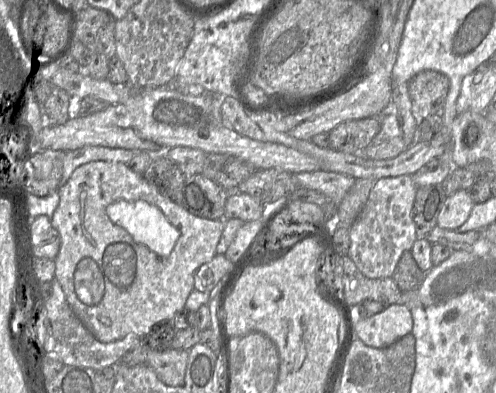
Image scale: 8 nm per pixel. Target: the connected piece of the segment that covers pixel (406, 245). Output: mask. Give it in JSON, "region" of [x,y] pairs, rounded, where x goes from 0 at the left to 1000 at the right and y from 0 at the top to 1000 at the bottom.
{"region":[[[827,445],[774,450],[758,461],[730,539],[704,580],[700,651],[734,702],[788,707],[813,644],[829,639],[843,606],[831,557],[841,478]]]}

